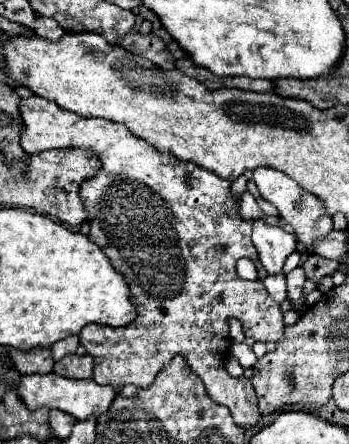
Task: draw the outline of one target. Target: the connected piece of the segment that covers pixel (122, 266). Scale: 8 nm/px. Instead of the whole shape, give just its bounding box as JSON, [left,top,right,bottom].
[19,95,285,427]

